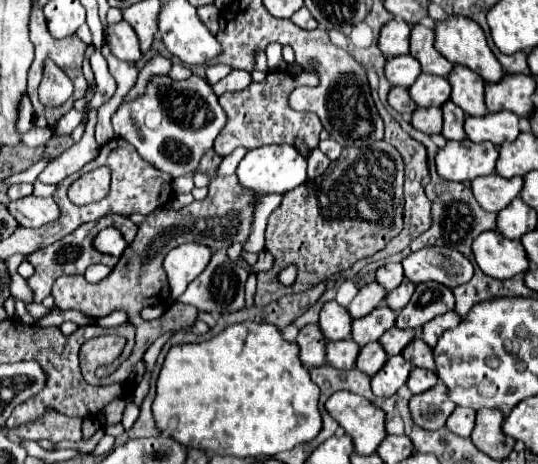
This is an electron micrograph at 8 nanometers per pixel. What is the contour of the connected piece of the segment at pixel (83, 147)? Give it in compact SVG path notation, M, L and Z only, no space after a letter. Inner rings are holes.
M95 110L89 112L89 122L87 122L87 128L85 128L83 138L73 144L69 150L65 150L59 158L55 158L41 174L39 174L39 180L43 184L57 184L59 180L71 176L73 172L81 170L87 162L91 162L95 158L100 150L97 140L95 140Z

